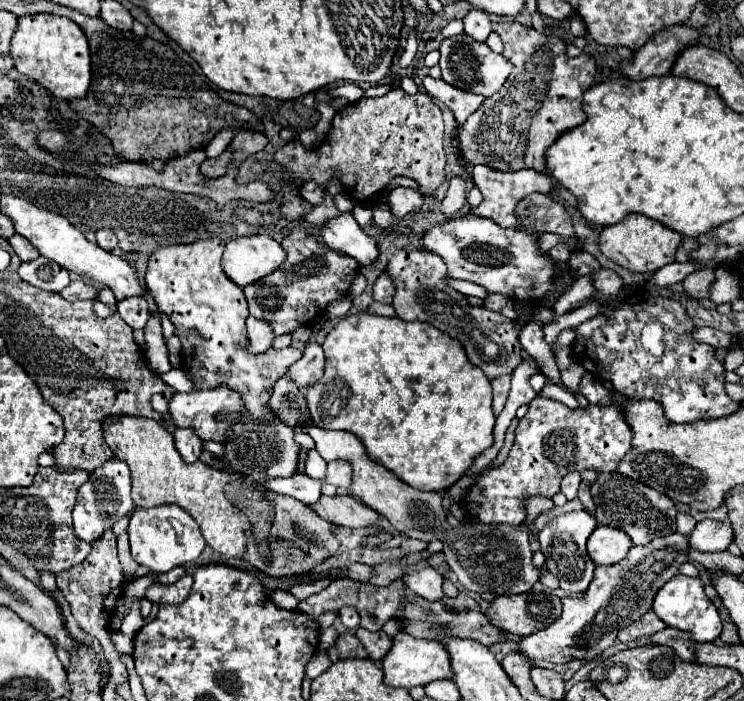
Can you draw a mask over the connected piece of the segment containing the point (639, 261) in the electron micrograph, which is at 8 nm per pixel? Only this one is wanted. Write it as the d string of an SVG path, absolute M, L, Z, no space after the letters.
M630 214L618 226L602 228L598 244L600 244L600 252L606 258L610 258L612 262L616 262L618 266L622 266L630 272L654 272L660 266L666 266L674 260L680 242L682 242L682 234L670 230L662 222L650 220L648 216Z

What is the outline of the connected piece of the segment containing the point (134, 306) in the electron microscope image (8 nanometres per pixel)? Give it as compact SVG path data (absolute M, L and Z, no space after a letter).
M126 298L118 302L118 314L130 328L144 328L150 318L148 302L144 298Z

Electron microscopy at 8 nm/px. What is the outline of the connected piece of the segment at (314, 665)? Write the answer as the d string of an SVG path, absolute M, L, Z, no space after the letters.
M316 652L312 658L310 658L310 662L306 664L306 676L310 678L310 680L314 680L318 674L322 674L328 666L330 666L332 662L328 660L328 656L326 656L326 652Z

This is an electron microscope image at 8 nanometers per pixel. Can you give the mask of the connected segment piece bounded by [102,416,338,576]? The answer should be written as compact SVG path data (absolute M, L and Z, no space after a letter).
M108 416L102 422L102 432L114 456L118 460L124 460L132 472L134 504L138 508L152 508L160 504L182 506L192 514L192 518L196 518L206 544L218 554L226 558L242 558L268 576L294 576L310 572L314 566L318 566L336 552L338 540L332 534L332 526L324 518L320 518L310 506L294 500L292 496L266 492L260 484L246 480L242 474L218 470L200 460L196 460L194 464L186 464L174 448L172 434L164 426L160 426L160 422L154 422L150 418Z

